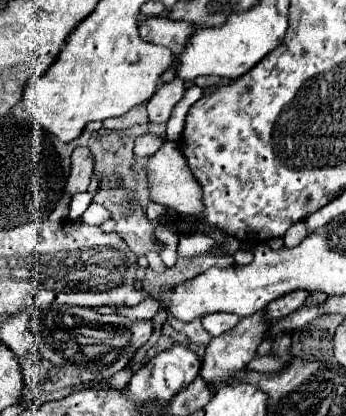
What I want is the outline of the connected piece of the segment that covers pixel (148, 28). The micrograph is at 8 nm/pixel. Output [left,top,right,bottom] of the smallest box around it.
[139,18,195,82]

